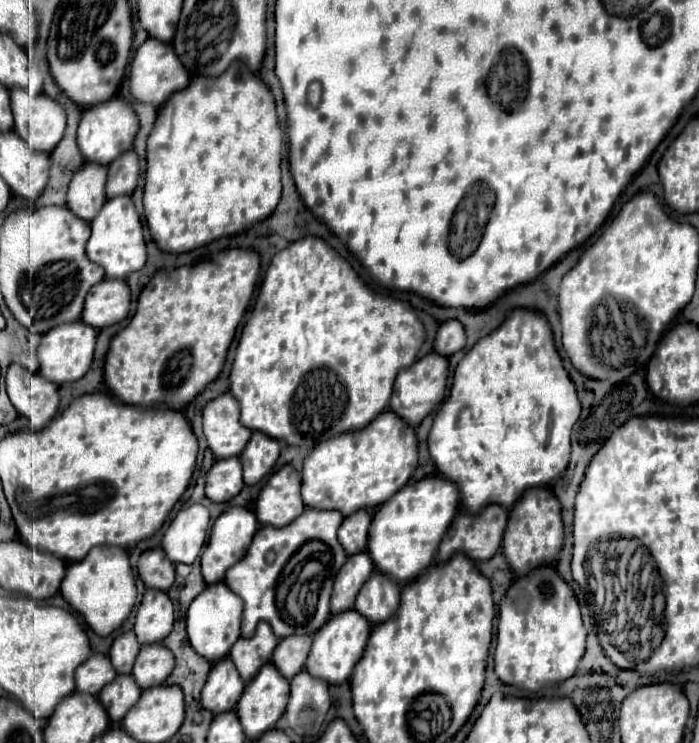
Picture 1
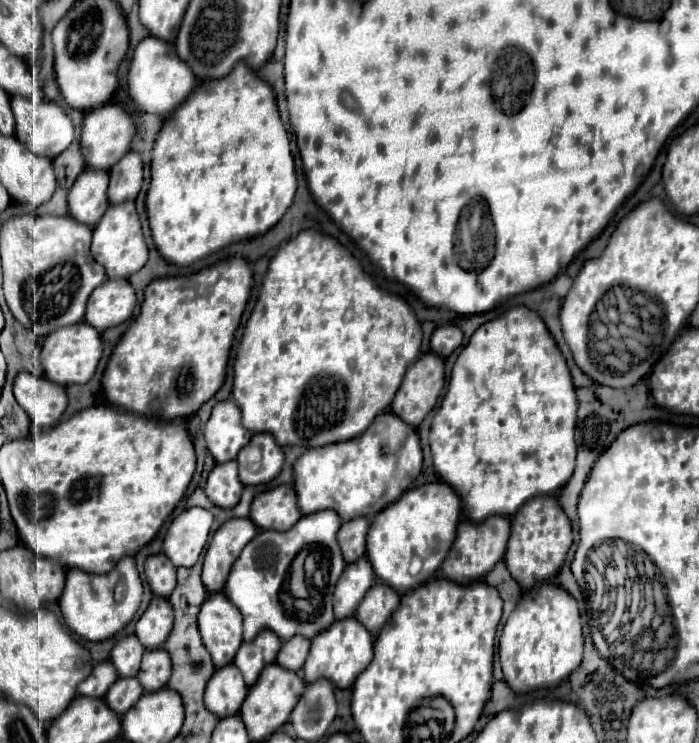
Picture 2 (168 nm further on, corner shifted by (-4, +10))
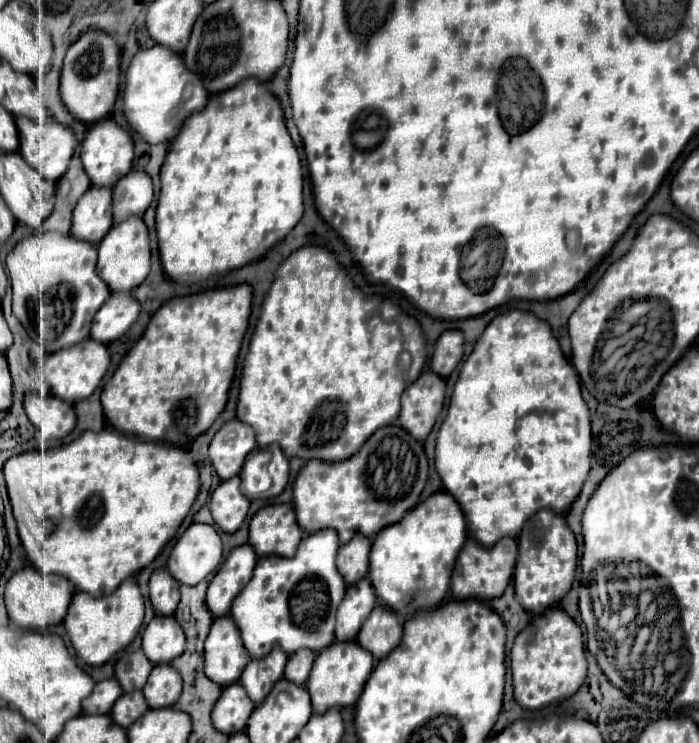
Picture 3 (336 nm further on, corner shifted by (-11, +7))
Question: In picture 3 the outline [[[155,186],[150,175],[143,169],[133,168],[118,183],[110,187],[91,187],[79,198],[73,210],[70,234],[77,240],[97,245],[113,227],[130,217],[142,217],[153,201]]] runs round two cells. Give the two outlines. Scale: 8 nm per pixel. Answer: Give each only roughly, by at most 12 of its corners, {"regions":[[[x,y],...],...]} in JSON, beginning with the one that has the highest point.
{"regions":[[[133,168],[112,188],[113,223],[142,217],[155,186]],[[112,188],[76,203],[70,234],[97,245],[113,225]]]}

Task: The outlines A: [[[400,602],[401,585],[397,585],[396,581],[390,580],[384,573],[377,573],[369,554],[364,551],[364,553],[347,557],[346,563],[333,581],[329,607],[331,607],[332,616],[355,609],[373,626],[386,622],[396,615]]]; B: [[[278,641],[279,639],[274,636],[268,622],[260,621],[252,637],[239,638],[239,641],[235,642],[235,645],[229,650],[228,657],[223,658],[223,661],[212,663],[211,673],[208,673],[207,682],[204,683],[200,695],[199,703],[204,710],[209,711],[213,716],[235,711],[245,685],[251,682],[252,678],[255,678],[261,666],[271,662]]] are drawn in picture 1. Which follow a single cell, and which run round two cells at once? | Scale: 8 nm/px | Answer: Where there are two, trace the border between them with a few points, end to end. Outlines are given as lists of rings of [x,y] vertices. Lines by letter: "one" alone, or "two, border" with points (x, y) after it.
A: two, border (375, 569), (355, 595), (354, 608)
B: two, border (228, 656), (240, 679), (245, 684)

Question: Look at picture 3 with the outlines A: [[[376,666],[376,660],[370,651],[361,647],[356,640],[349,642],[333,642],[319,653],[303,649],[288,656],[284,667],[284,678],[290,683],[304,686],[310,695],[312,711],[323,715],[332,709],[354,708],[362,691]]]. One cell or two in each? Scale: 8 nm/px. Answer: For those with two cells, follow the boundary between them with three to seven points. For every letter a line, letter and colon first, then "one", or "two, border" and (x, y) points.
A: two, border (316, 654), (310, 670), (304, 685)

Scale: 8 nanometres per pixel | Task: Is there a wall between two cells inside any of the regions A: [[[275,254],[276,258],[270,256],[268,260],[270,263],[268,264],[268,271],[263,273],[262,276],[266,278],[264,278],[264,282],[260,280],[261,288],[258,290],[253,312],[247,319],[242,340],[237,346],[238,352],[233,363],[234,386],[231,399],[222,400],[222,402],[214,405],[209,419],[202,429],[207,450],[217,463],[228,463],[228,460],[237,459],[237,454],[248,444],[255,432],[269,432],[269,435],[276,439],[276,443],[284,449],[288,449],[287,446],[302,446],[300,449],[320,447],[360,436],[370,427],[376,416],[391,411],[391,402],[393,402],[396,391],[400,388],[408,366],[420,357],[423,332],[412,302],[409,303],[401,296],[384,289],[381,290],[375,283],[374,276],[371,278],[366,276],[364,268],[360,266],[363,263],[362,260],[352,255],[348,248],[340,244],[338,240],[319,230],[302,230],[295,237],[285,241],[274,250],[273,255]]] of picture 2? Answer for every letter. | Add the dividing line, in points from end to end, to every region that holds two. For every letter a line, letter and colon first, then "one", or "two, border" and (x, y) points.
A: two, border (232, 398), (232, 401), (240, 410), (241, 422), (253, 432)

